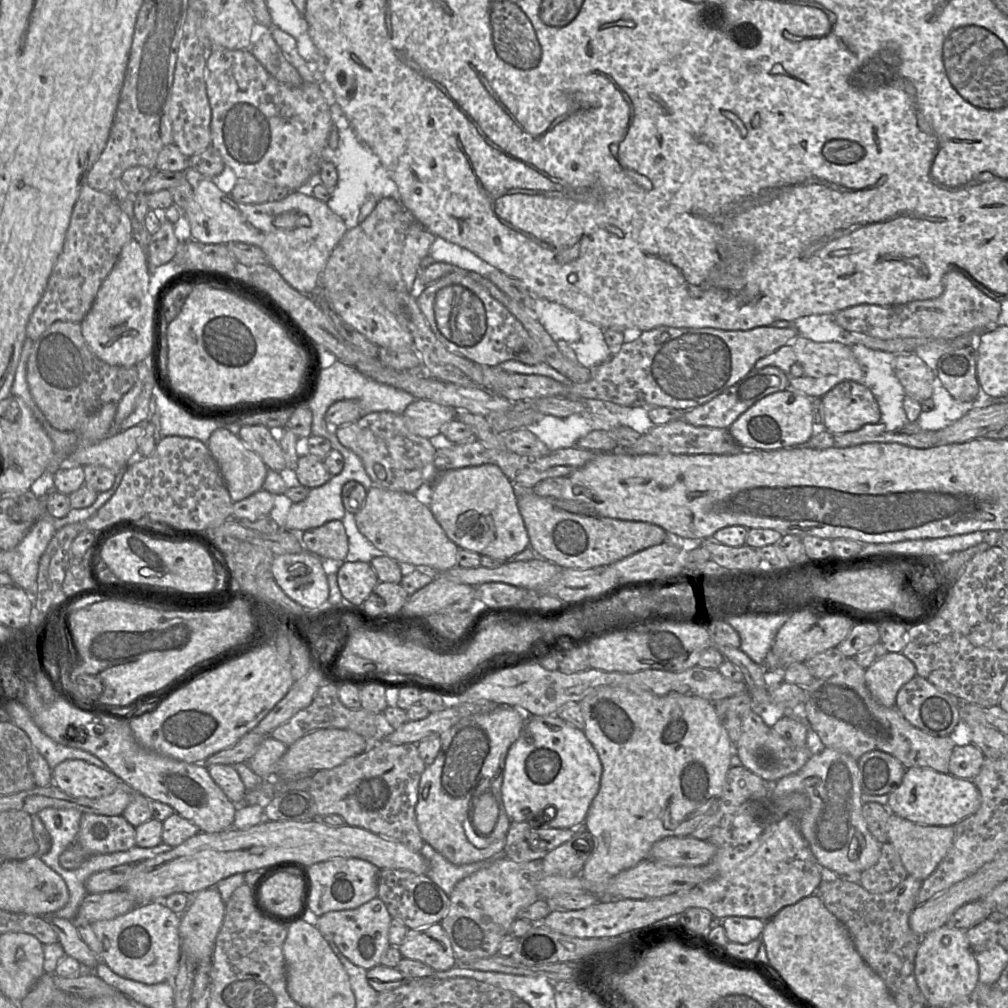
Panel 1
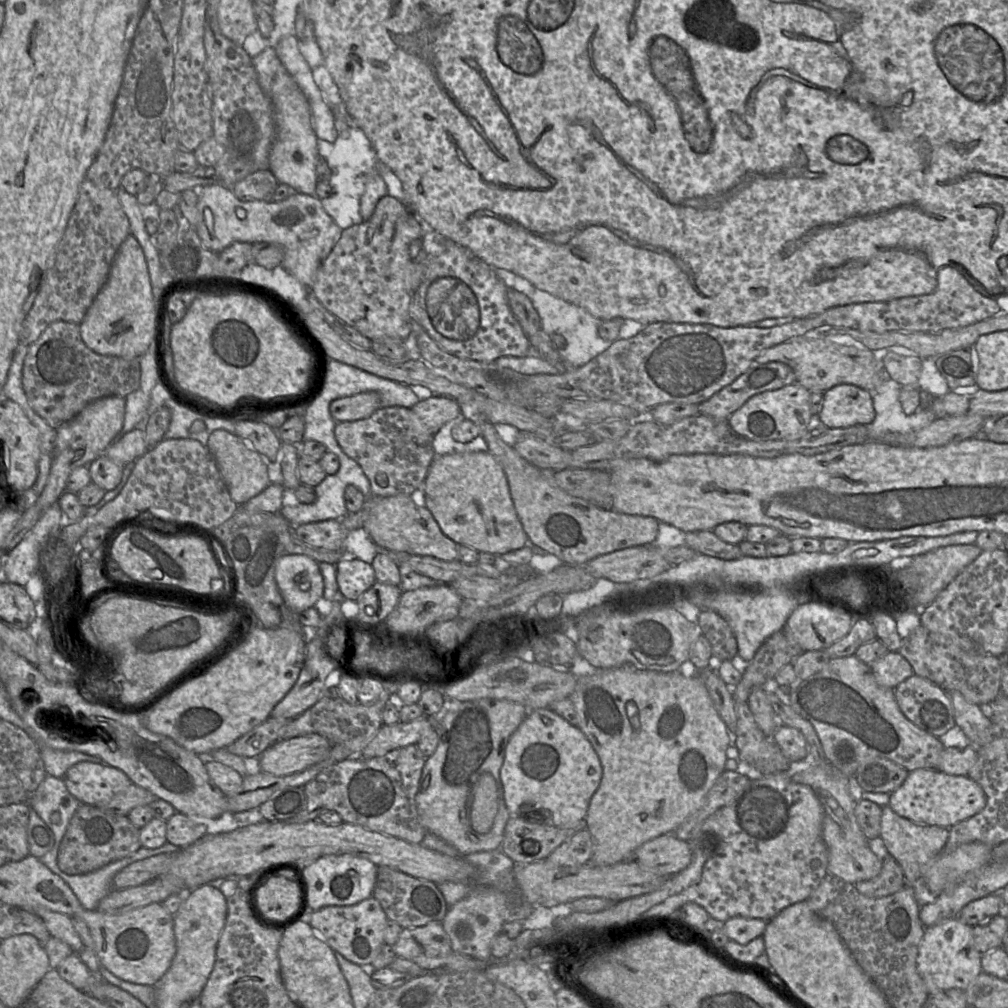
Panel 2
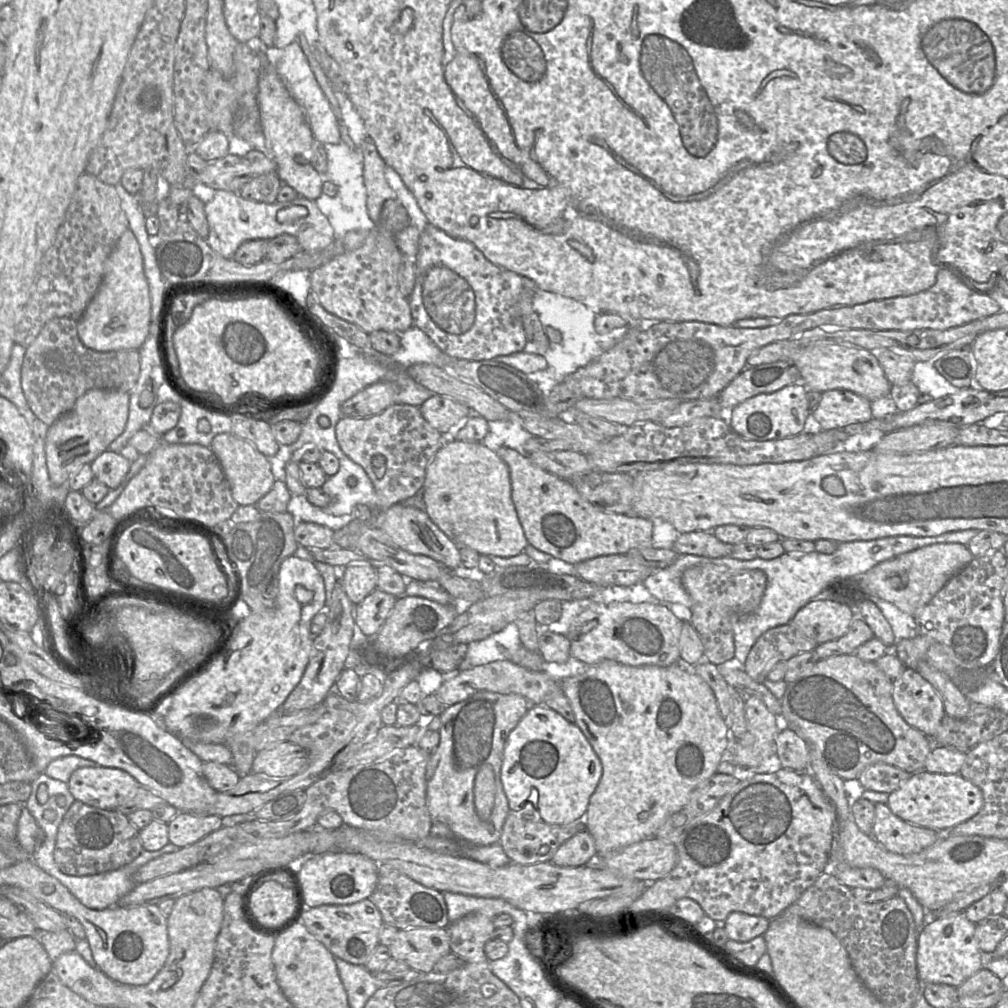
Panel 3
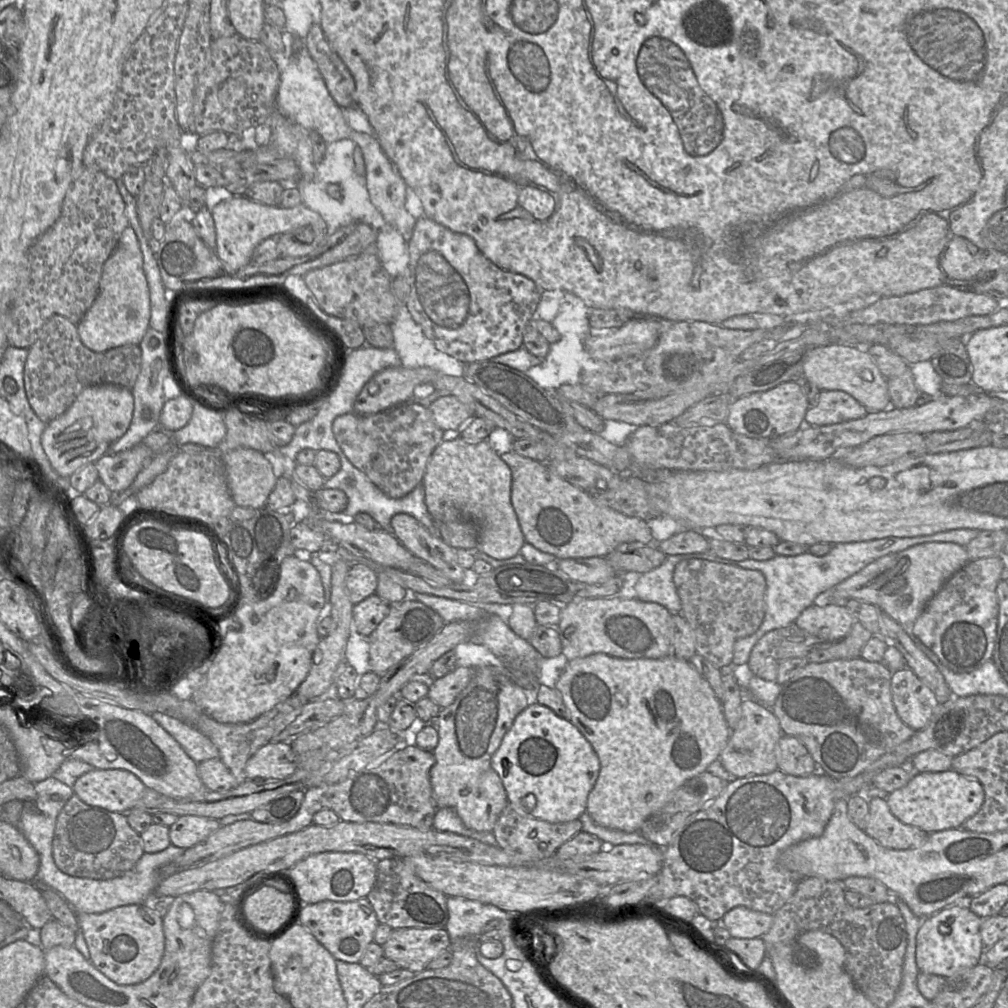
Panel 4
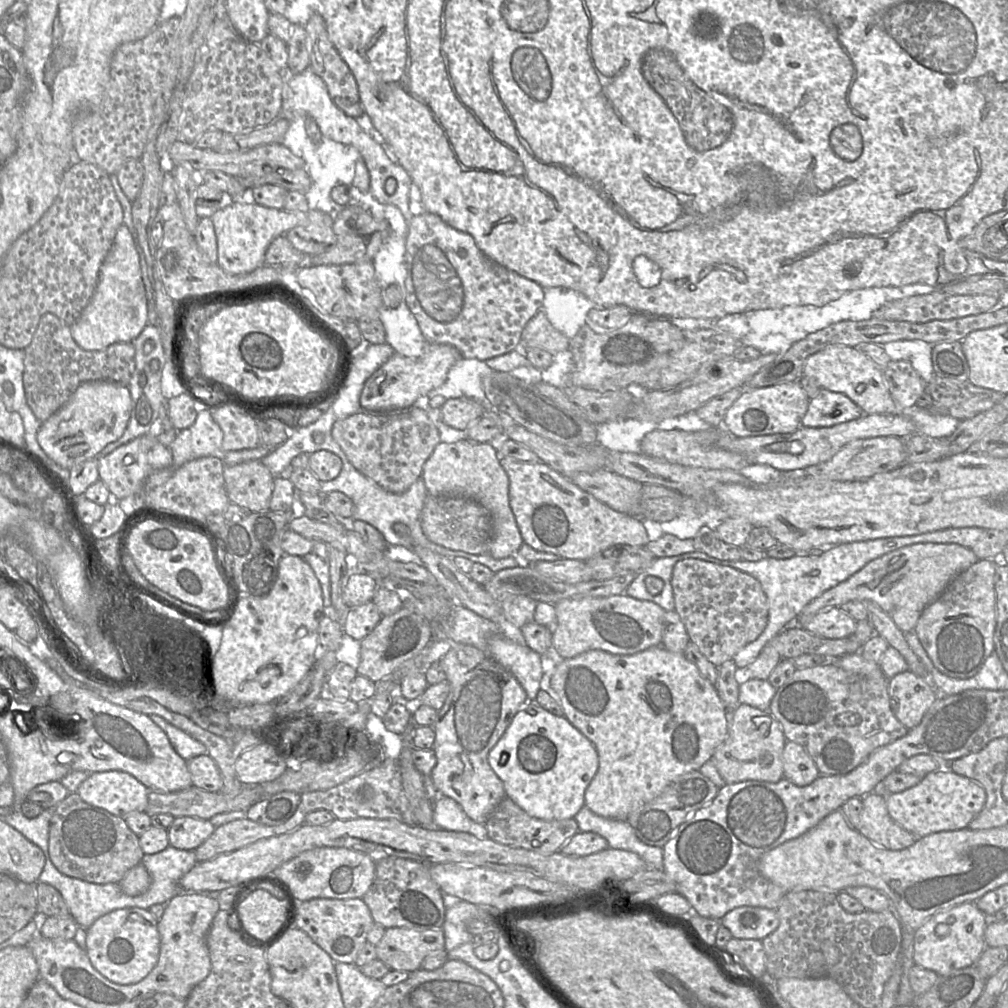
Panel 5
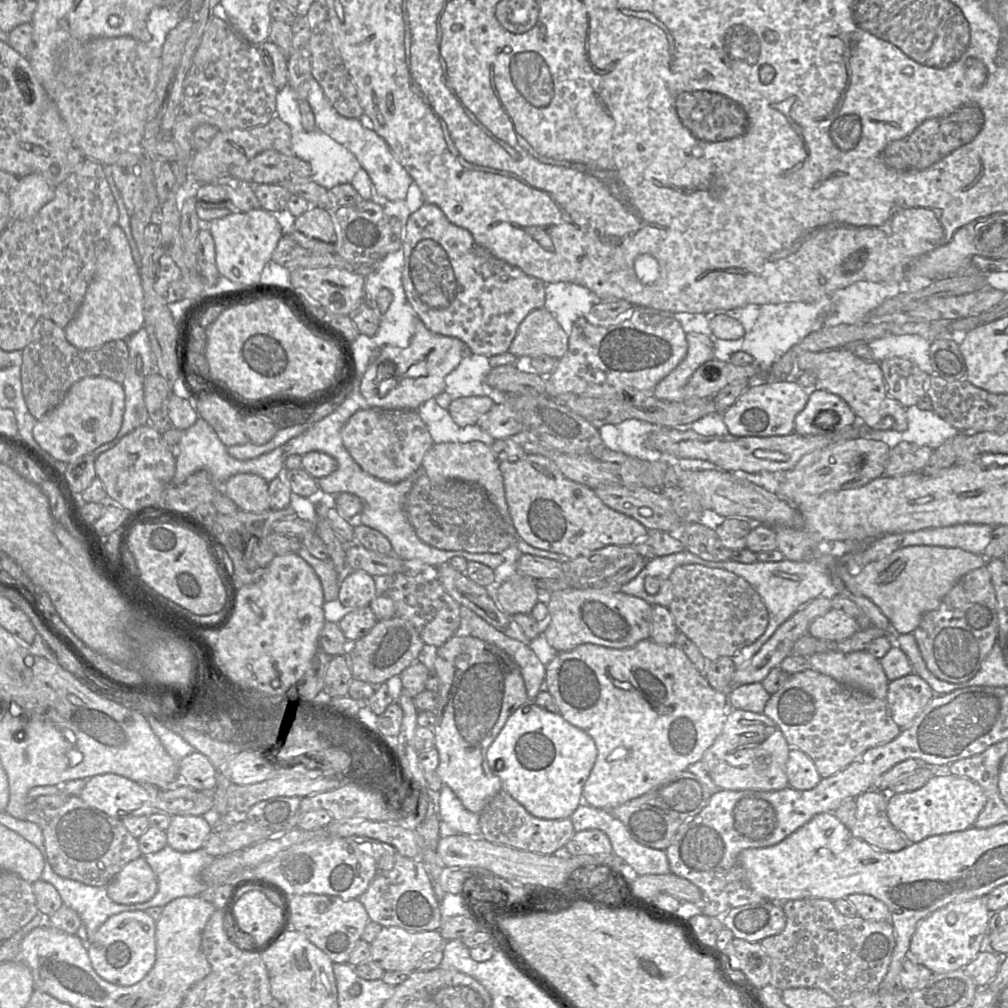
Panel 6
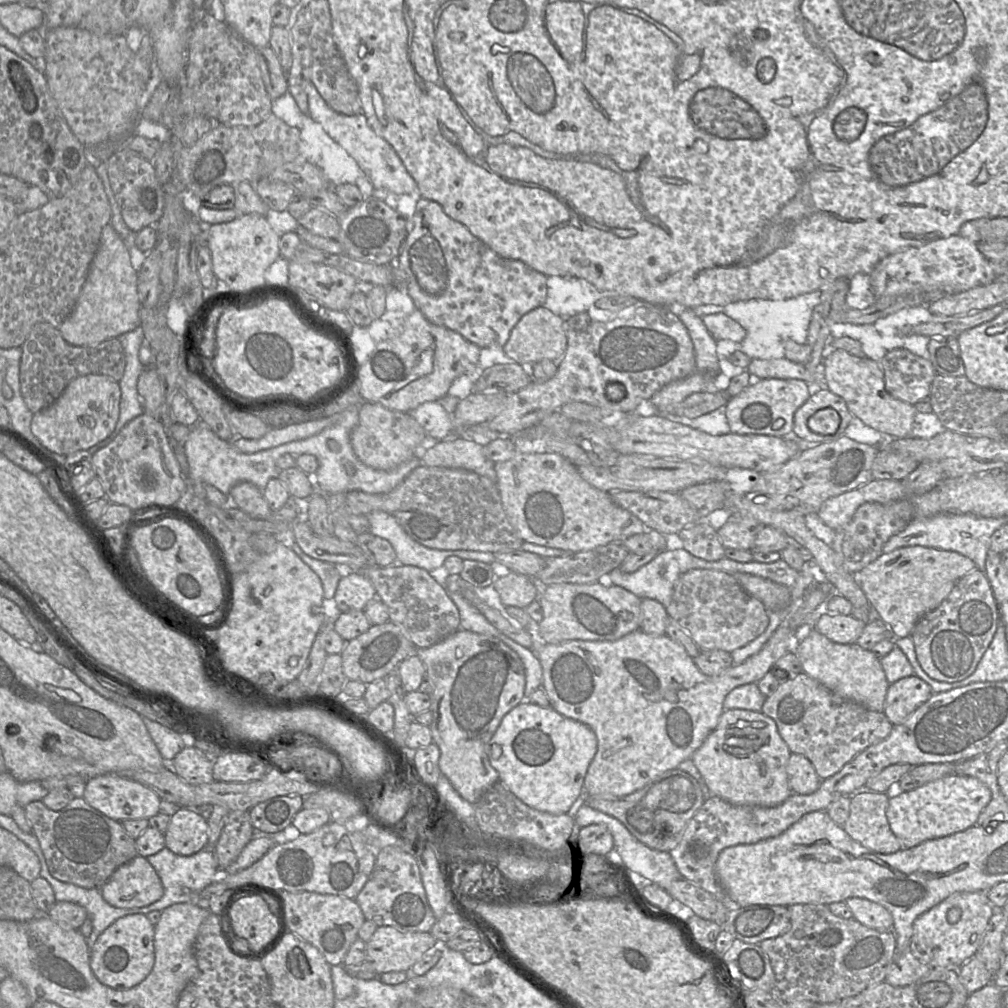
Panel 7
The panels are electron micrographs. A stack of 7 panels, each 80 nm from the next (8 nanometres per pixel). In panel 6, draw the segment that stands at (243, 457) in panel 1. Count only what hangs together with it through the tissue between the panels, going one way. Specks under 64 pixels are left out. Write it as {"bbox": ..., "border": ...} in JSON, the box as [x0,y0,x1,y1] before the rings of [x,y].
{"bbox":[222,473,269,513],"border":[[[252,473],[231,476],[222,484],[222,491],[239,507],[247,512],[260,513],[269,507],[269,483]]]}

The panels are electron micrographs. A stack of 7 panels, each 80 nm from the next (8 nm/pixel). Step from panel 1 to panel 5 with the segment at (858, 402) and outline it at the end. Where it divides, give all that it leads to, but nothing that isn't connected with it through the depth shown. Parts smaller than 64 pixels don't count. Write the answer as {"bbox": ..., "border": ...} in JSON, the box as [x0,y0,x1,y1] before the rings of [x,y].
{"bbox":[801,389,863,427],"border":[[[820,389],[809,400],[807,411],[801,420],[801,426],[830,427],[856,420],[863,414],[862,409],[846,395]]]}

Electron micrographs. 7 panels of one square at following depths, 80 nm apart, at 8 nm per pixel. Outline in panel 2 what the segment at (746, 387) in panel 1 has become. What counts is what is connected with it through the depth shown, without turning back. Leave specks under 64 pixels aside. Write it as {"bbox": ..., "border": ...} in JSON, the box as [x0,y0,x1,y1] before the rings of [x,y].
{"bbox":[699,362,794,420],"border":[[[769,362],[752,364],[731,384],[700,403],[699,414],[728,420],[730,415],[743,406],[751,397],[768,390],[794,384],[794,371],[785,363]]]}

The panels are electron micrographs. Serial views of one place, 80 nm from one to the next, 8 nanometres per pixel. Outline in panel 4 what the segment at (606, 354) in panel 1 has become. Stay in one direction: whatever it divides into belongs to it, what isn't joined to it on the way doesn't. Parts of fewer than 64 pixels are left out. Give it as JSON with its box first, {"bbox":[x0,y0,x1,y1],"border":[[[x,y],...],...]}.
{"bbox":[525,290,601,390],"border":[[[544,290],[537,306],[535,317],[549,322],[560,333],[559,341],[550,344],[549,353],[540,365],[525,373],[539,386],[557,390],[562,385],[580,384],[585,371],[597,370],[601,360],[593,359],[585,350],[584,341],[591,332],[589,313],[591,309],[576,295],[563,290]]]}

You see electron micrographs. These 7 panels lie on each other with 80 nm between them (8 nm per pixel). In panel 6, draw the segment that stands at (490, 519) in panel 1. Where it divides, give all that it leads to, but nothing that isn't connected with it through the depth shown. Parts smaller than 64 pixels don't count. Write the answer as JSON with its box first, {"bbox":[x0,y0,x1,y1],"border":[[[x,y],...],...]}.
{"bbox":[421,441,512,525],"border":[[[481,441],[446,442],[433,444],[423,457],[421,467],[425,474],[434,482],[462,480],[480,486],[494,504],[502,519],[512,525],[508,504],[505,498],[503,476],[491,446]]]}

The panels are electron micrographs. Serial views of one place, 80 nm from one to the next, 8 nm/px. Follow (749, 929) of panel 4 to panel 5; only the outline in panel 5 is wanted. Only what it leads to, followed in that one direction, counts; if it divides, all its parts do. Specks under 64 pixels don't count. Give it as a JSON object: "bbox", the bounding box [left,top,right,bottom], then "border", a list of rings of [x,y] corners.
{"bbox":[720,906,779,940],"border":[[[740,906],[730,910],[720,919],[732,937],[762,940],[779,926],[776,909]]]}

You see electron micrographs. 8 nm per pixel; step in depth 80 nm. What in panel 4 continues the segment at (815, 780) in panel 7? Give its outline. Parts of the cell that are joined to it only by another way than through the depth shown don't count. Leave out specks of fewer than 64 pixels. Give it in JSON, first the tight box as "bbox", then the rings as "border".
{"bbox":[778,735,818,777],"border":[[[782,735],[778,743],[778,770],[797,777],[807,777],[818,771],[805,745],[788,735]]]}

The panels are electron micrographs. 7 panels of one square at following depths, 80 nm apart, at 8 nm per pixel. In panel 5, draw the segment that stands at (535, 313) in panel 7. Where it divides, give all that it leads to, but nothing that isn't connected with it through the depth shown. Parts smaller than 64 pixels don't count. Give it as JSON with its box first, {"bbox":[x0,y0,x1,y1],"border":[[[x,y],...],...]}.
{"bbox":[521,310,570,356],"border":[[[539,310],[526,324],[521,335],[521,350],[539,348],[553,356],[569,349],[570,340],[555,329],[544,311]]]}

